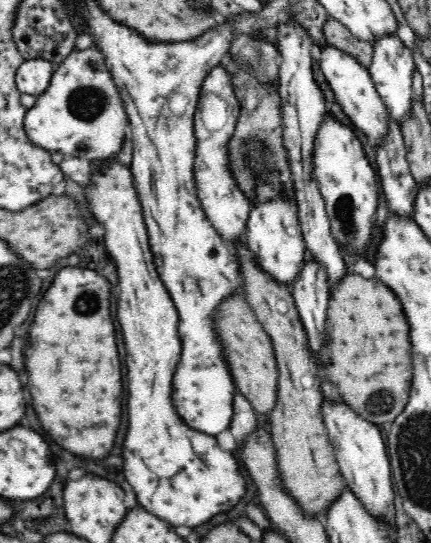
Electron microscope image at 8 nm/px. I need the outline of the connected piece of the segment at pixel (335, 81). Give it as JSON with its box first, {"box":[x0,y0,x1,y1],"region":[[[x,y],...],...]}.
{"box":[321,45,389,149],"region":[[[326,45],[321,50],[321,69],[328,85],[332,88],[335,102],[345,117],[348,118],[348,125],[354,130],[360,131],[372,149],[380,149],[388,137],[389,115],[369,70],[360,65],[353,57],[350,57],[348,53],[344,53],[331,45]]]}

